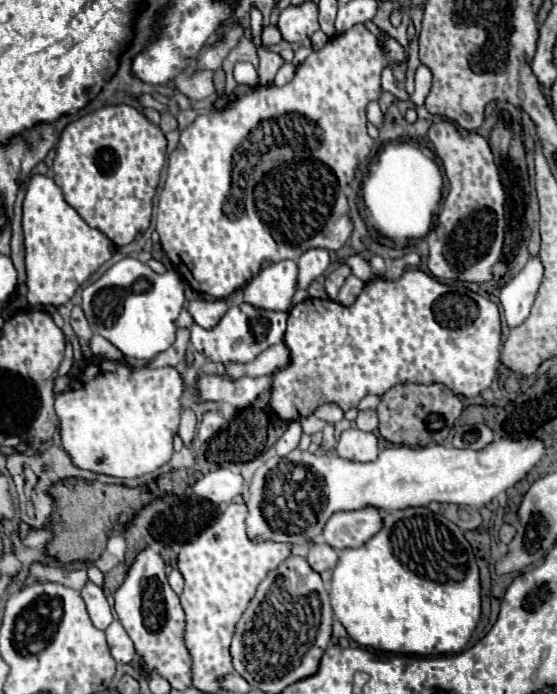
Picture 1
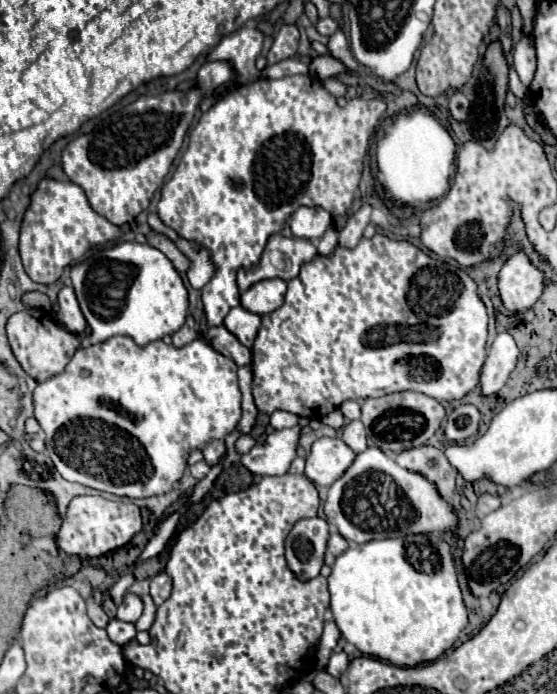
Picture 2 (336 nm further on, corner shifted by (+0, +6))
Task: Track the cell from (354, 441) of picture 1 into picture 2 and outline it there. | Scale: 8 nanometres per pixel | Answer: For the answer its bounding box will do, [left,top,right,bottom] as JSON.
[306,438,356,484]

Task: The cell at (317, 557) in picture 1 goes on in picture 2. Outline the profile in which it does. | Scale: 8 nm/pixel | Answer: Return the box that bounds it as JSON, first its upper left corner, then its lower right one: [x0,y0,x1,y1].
[324,530,348,566]

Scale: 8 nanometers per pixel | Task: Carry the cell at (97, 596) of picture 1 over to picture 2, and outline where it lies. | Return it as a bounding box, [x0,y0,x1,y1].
[106,618,136,646]

